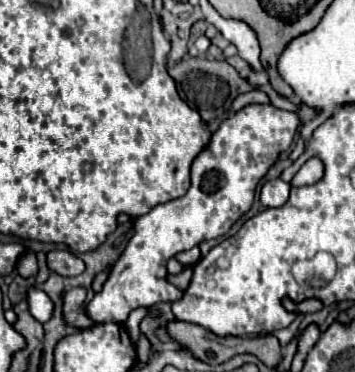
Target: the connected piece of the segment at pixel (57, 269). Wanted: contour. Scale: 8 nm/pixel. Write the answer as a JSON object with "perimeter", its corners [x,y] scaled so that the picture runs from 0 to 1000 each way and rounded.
{"perimeter":[[[166,669],[132,680],[132,712],[138,712],[138,723],[149,734],[189,739],[189,745],[223,739],[239,723],[239,707],[211,680],[200,680],[200,675],[166,675]]]}

